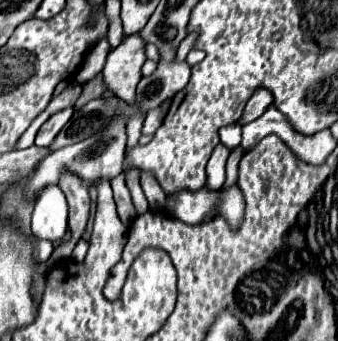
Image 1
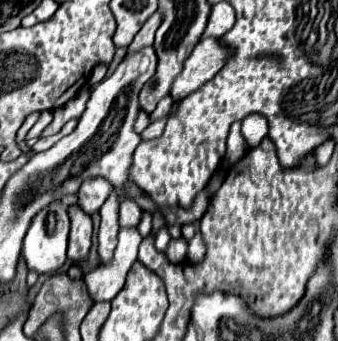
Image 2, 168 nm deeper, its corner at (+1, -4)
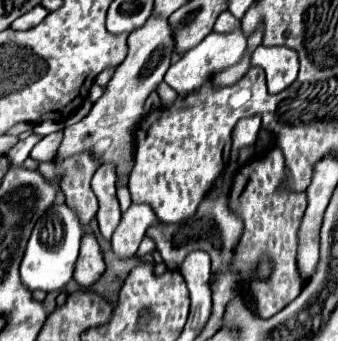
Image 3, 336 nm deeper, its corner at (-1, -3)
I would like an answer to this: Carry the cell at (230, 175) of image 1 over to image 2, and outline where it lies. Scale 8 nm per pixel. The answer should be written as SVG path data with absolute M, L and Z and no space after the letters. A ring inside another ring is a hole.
M172 239L165 250L165 254L171 263L181 263L185 260L187 249L188 242L185 239Z

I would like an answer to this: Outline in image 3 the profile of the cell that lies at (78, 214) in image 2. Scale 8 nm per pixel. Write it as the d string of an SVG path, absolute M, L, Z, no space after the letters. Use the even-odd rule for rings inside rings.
M86 234L84 242L82 242L82 248L80 248L80 258L76 262L74 280L82 288L88 288L104 274L104 270L106 270L106 266L104 266L100 246L98 246L94 234Z

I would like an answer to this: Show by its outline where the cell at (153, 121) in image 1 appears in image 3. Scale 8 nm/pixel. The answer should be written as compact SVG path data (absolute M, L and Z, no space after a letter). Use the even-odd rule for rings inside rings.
M162 82L158 88L156 88L156 92L158 92L158 96L160 96L160 102L162 102L162 106L164 108L170 108L172 106L172 102L176 100L176 92L166 84L166 82Z

